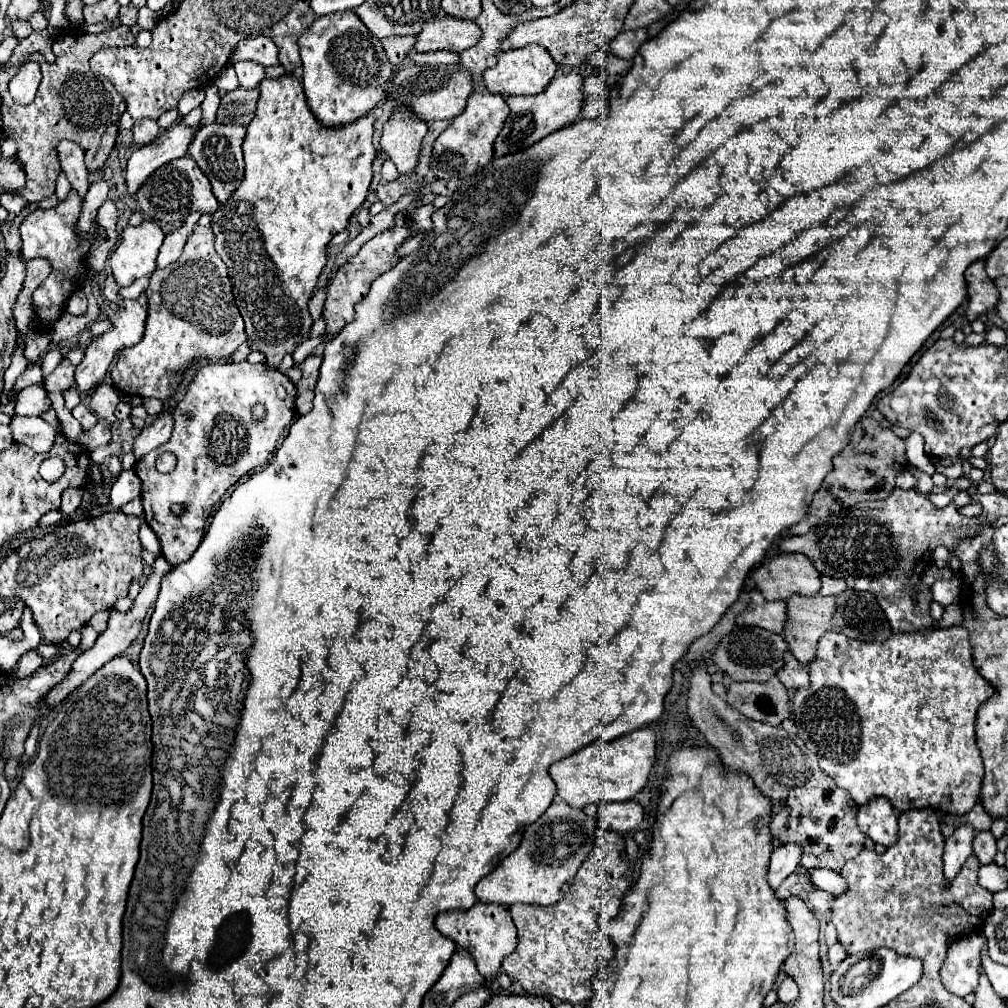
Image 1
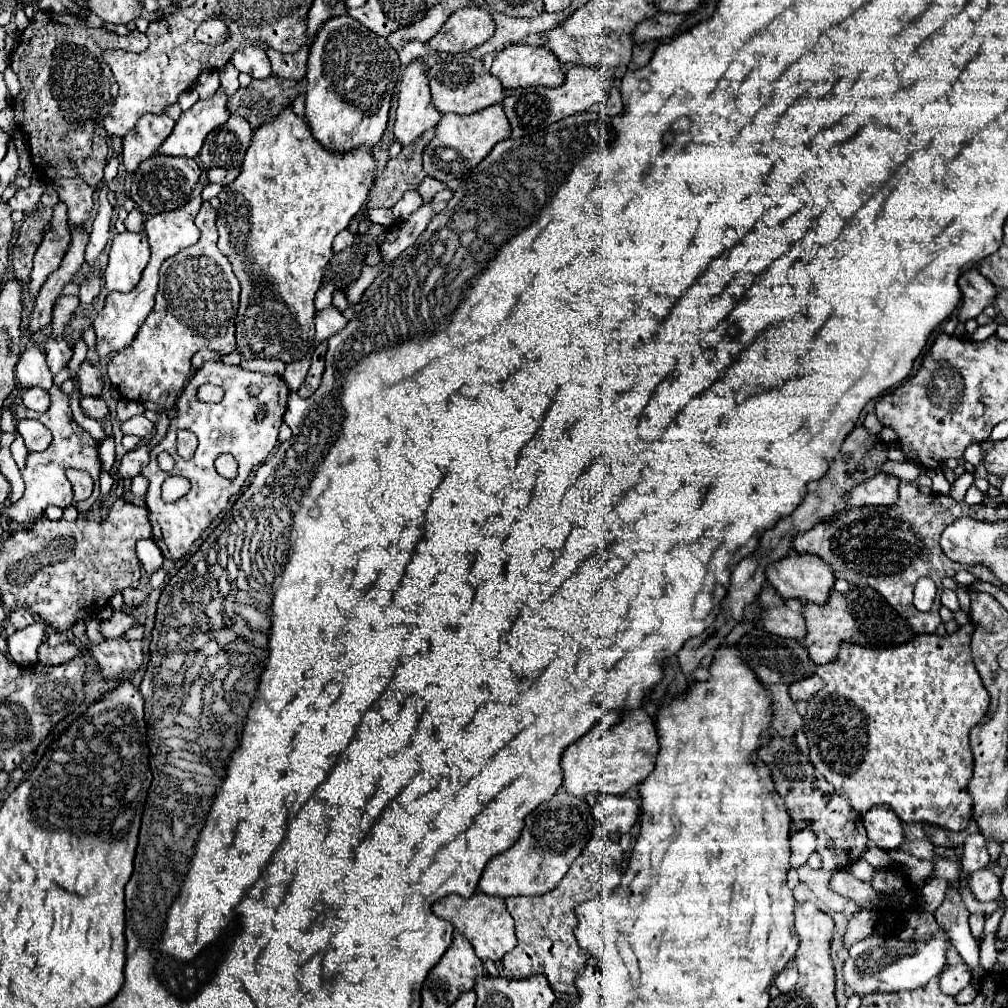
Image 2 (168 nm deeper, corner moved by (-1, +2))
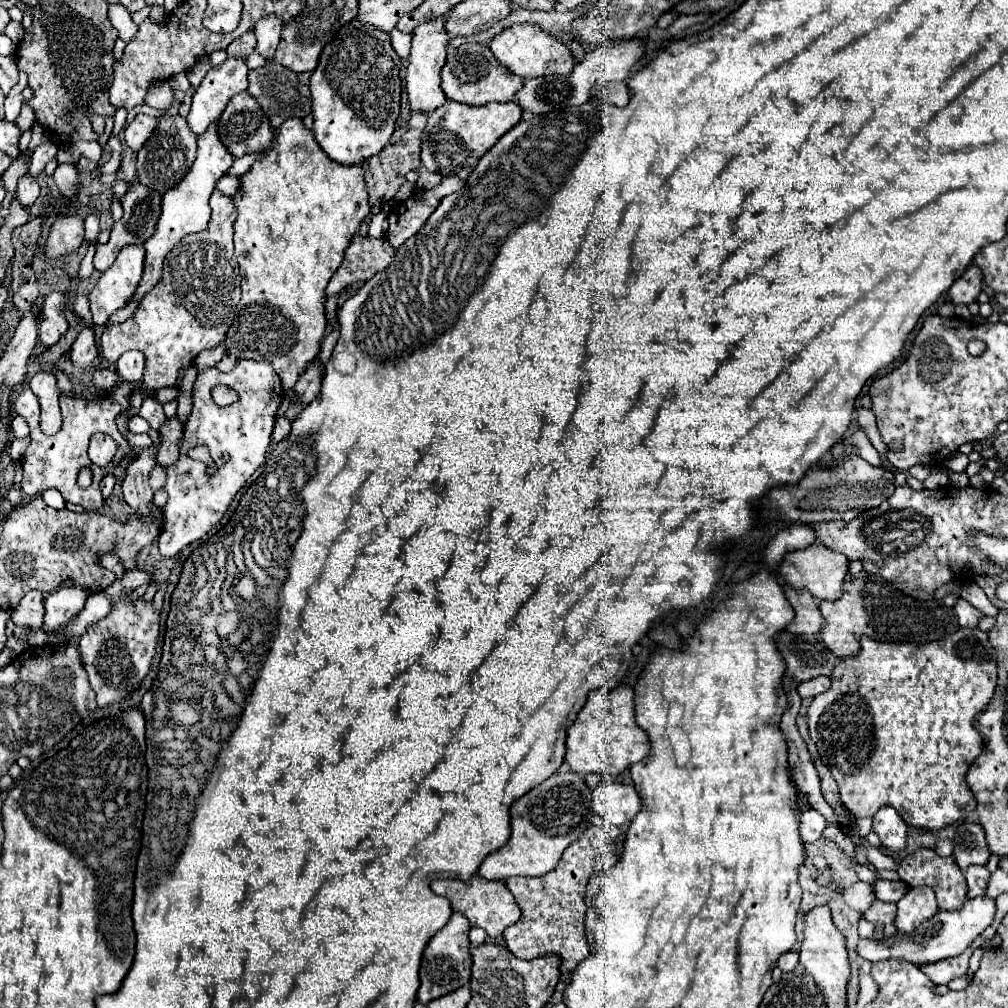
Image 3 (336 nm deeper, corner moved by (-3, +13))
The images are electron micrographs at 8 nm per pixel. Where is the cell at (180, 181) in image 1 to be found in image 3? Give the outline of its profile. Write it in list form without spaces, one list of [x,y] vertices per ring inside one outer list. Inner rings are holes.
[[[162,116],[158,130],[152,132],[148,142],[142,146],[142,150],[136,154],[136,172],[142,186],[158,192],[160,196],[172,190],[182,182],[182,178],[188,174],[196,158],[196,134],[188,130],[186,118],[182,116]]]

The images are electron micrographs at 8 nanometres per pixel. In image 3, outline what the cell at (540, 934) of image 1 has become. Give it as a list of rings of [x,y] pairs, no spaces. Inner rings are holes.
[[[590,826],[568,850],[564,850],[556,870],[540,876],[540,878],[508,878],[506,886],[514,894],[516,904],[522,910],[522,916],[516,924],[512,924],[504,932],[506,948],[522,960],[532,960],[546,954],[556,954],[562,958],[562,974],[568,974],[576,968],[580,960],[584,960],[590,950],[584,936],[584,886],[594,872],[602,872],[612,868],[618,862],[616,842],[608,838],[608,834]]]

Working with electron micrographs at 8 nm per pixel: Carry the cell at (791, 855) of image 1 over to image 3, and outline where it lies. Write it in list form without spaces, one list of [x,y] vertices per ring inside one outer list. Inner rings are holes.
[[[814,808],[802,812],[802,816],[800,816],[800,838],[804,844],[818,842],[822,838],[824,828],[826,828],[824,816],[818,814]]]

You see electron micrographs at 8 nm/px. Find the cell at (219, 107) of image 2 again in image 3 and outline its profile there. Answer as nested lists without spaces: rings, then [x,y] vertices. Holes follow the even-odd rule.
[[[226,58],[224,64],[214,66],[198,86],[190,114],[186,116],[188,128],[202,134],[214,120],[218,120],[228,106],[230,98],[248,88],[246,58]]]

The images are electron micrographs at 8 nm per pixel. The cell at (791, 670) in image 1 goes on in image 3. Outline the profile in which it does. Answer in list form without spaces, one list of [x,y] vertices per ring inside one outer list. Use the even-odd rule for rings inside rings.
[[[818,676],[814,680],[808,680],[808,682],[800,682],[798,684],[798,694],[800,698],[814,698],[818,694],[822,694],[824,690],[830,688],[830,678],[828,676]]]

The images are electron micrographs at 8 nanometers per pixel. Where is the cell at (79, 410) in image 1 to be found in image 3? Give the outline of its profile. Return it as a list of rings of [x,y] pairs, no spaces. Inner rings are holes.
[[[108,368],[96,370],[94,372],[94,378],[92,378],[94,388],[96,390],[102,390],[102,392],[110,392],[116,382],[118,382],[118,374],[114,370],[108,370]]]

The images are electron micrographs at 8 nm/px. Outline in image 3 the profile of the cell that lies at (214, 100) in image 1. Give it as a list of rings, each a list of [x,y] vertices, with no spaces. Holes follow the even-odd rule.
[[[252,32],[248,34],[242,34],[242,38],[236,38],[228,48],[228,56],[236,56],[236,58],[244,58],[244,56],[250,56],[254,52],[254,44],[256,44],[256,38]]]

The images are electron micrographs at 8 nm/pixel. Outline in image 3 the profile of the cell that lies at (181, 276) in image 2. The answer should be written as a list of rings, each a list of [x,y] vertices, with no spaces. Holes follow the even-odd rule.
[[[214,190],[210,196],[210,208],[212,208],[212,216],[210,216],[208,228],[204,232],[184,236],[174,246],[174,250],[168,252],[164,260],[162,280],[154,286],[154,290],[150,290],[150,294],[146,294],[136,314],[124,324],[106,328],[102,334],[100,346],[102,346],[104,360],[108,364],[116,364],[116,360],[128,350],[140,350],[146,356],[146,370],[140,382],[144,390],[176,386],[180,370],[188,368],[202,350],[222,344],[234,320],[234,308],[240,302],[240,266],[238,266],[238,260],[234,258],[234,246],[232,246],[232,232],[234,232],[232,224],[236,220],[236,210],[232,206],[232,198],[220,194],[218,190]]]

